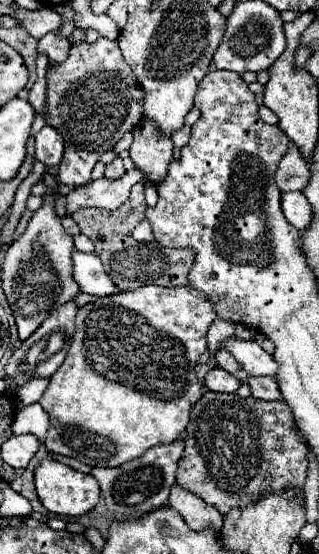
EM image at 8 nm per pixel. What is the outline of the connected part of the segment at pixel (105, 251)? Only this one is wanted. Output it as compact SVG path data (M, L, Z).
M137 183L131 189L129 199L115 211L101 211L95 207L79 209L71 217L79 225L81 233L95 241L95 253L103 259L107 273L121 291L133 291L143 285L161 285L161 287L185 287L187 275L195 263L195 251L191 247L161 247L159 243L137 243L131 237L131 231L144 217L147 205L144 184Z

